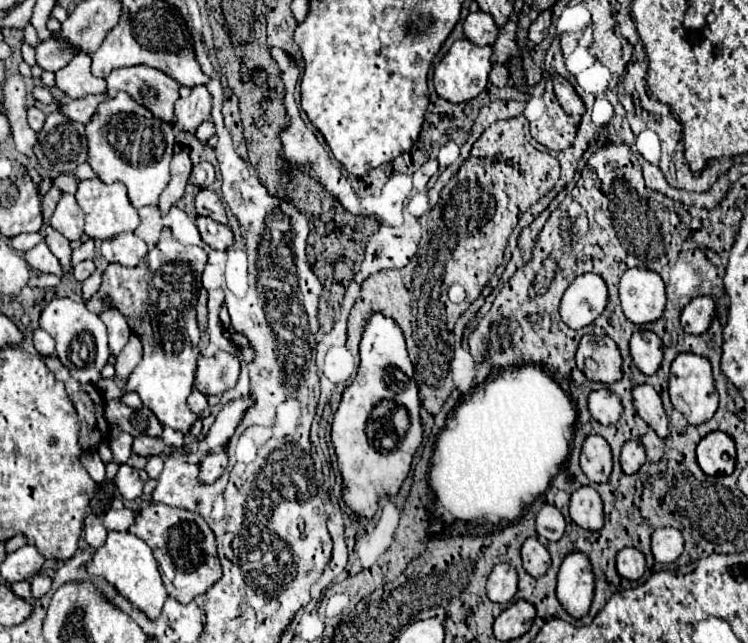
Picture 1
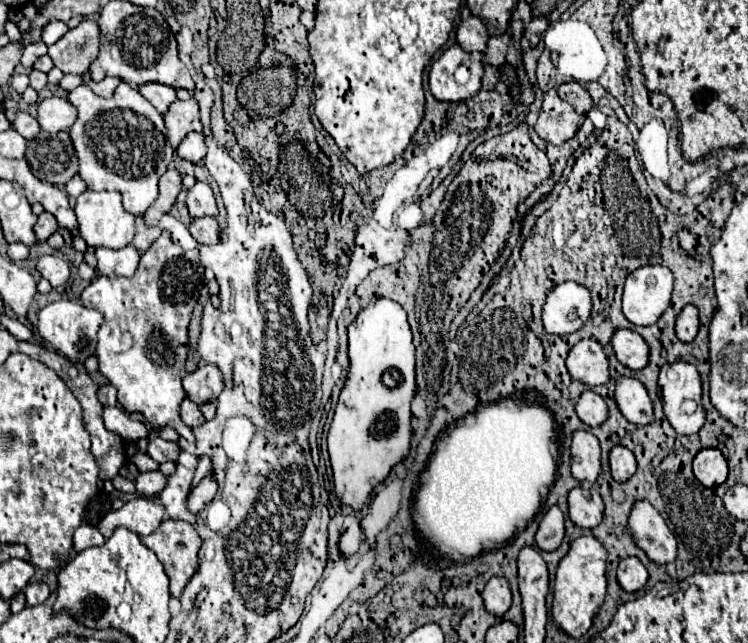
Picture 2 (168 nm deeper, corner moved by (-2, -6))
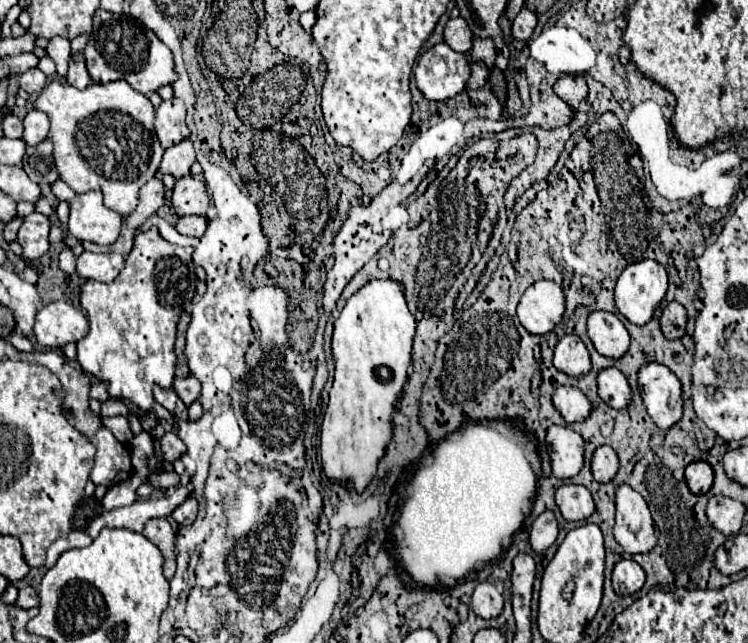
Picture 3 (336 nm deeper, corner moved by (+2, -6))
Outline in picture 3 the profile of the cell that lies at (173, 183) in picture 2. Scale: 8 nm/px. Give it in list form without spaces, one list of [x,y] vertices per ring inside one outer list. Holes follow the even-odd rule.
[[[158,177],[150,179],[144,187],[140,187],[138,207],[126,217],[128,229],[138,229],[150,215],[154,215],[164,203],[164,185]]]

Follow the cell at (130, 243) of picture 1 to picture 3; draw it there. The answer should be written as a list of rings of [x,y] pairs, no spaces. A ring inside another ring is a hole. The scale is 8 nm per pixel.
[[[84,251],[78,257],[76,273],[84,279],[94,279],[100,283],[110,283],[116,279],[120,269],[124,267],[124,257],[118,253],[92,253]]]

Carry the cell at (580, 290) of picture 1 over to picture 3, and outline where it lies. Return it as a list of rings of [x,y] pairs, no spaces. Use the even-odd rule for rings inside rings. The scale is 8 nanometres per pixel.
[[[554,281],[532,283],[522,295],[516,315],[522,327],[532,335],[544,335],[552,331],[564,315],[562,287]]]

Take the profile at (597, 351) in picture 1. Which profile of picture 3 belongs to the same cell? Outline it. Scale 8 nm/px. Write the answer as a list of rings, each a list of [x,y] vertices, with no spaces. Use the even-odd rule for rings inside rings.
[[[564,335],[554,347],[554,367],[570,377],[582,377],[590,371],[590,355],[578,335]]]

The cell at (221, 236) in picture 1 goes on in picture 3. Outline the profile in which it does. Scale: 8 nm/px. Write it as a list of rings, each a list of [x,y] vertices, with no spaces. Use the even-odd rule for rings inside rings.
[[[188,215],[188,217],[180,217],[176,223],[178,233],[182,235],[190,235],[190,237],[202,237],[206,231],[206,219],[204,217],[196,217],[196,215]]]

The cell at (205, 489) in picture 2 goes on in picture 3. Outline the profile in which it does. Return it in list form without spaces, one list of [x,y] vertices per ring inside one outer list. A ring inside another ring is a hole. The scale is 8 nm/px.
[[[188,497],[182,505],[178,505],[178,507],[174,509],[174,513],[172,513],[170,517],[172,517],[172,521],[176,523],[176,529],[180,529],[180,527],[192,525],[194,519],[196,519],[196,513],[198,513],[198,503],[196,503],[194,497]]]

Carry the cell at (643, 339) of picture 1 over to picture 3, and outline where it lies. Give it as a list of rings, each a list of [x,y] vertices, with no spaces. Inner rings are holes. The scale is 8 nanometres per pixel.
[[[594,311],[588,317],[588,337],[594,343],[594,349],[610,359],[620,359],[630,345],[626,327],[608,311]]]

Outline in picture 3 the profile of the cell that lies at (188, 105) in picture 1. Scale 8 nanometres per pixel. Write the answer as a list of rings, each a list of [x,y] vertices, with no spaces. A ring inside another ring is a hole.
[[[172,97],[168,101],[164,101],[158,109],[156,109],[156,119],[154,119],[154,129],[158,135],[160,145],[166,147],[174,147],[176,143],[184,141],[190,131],[184,123],[186,119],[186,107],[180,99]]]

